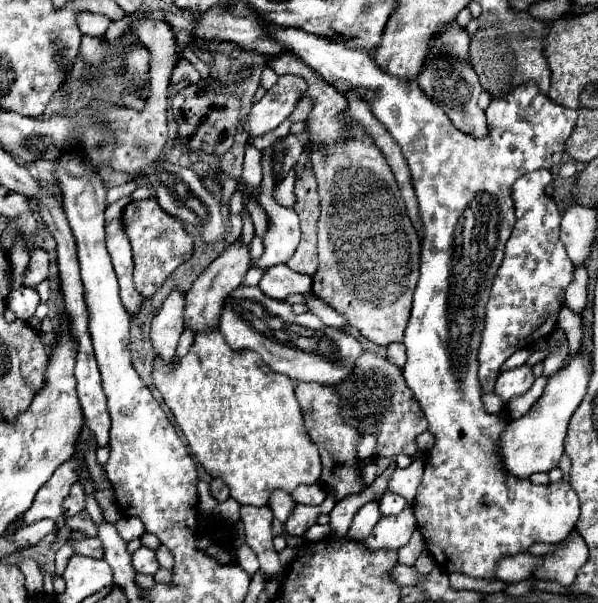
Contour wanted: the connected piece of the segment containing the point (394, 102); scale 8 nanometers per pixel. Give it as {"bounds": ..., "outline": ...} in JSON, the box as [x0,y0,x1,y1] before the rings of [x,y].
{"bounds":[259,17,579,581],"outline":[[[263,17],[259,19],[259,23],[261,23],[261,27],[265,29],[265,33],[267,33],[267,37],[271,41],[277,41],[277,43],[285,45],[291,55],[301,57],[301,61],[305,65],[309,65],[313,71],[317,71],[337,91],[341,91],[341,93],[343,91],[357,91],[365,101],[369,101],[373,115],[385,125],[385,129],[393,135],[393,139],[397,139],[397,143],[403,149],[403,155],[405,155],[407,165],[411,169],[411,179],[413,179],[415,195],[417,195],[417,201],[419,201],[421,221],[425,225],[425,237],[423,237],[423,247],[421,247],[421,267],[419,267],[421,277],[419,277],[417,289],[413,293],[413,309],[411,309],[411,317],[409,317],[409,323],[405,327],[405,339],[403,339],[403,345],[407,349],[407,363],[403,367],[403,377],[407,381],[407,387],[413,391],[413,397],[419,403],[421,411],[425,413],[425,419],[429,423],[429,433],[435,437],[435,445],[427,451],[425,475],[423,475],[423,481],[419,485],[417,497],[413,501],[413,513],[415,513],[417,525],[419,525],[419,529],[421,529],[421,533],[425,537],[425,545],[427,545],[429,553],[435,557],[437,567],[445,567],[447,573],[455,571],[455,573],[463,573],[463,575],[473,577],[473,579],[489,579],[489,581],[493,581],[493,579],[497,579],[495,577],[495,569],[497,569],[501,559],[525,553],[527,547],[535,545],[535,543],[557,543],[557,539],[565,539],[575,529],[575,523],[577,523],[577,517],[579,517],[579,499],[577,499],[577,495],[575,495],[575,491],[571,489],[569,483],[559,481],[559,483],[547,483],[547,485],[533,485],[529,479],[521,479],[521,477],[515,477],[511,473],[505,473],[505,467],[501,465],[499,447],[501,447],[501,435],[505,433],[509,423],[501,415],[491,415],[491,413],[485,411],[483,389],[481,389],[481,383],[479,383],[479,377],[477,377],[477,367],[479,367],[477,353],[479,353],[481,335],[483,335],[483,327],[485,327],[485,307],[487,307],[487,301],[489,301],[489,289],[491,289],[493,277],[495,277],[495,273],[497,273],[501,261],[503,261],[503,251],[505,251],[507,237],[511,235],[511,229],[515,225],[515,205],[513,205],[513,199],[511,199],[511,187],[513,187],[513,183],[519,177],[523,177],[529,171],[537,171],[537,169],[549,169],[551,171],[551,169],[555,169],[559,165],[561,155],[565,151],[565,141],[567,141],[569,133],[573,131],[573,121],[577,119],[577,113],[573,113],[571,109],[565,109],[561,105],[555,105],[533,83],[525,83],[525,85],[517,87],[513,93],[509,93],[507,97],[491,101],[491,105],[485,111],[485,115],[487,115],[487,135],[485,137],[475,137],[471,133],[461,133],[451,123],[451,119],[447,117],[447,113],[441,107],[437,107],[431,99],[421,95],[421,89],[419,89],[417,81],[401,81],[397,77],[391,77],[391,75],[383,73],[373,63],[369,53],[359,51],[359,49],[355,49],[355,51],[353,49],[345,49],[345,47],[341,47],[341,45],[337,45],[337,43],[325,39],[325,37],[315,37],[315,35],[303,31],[303,29],[297,29],[297,27],[277,27],[277,25],[269,23]]]}

